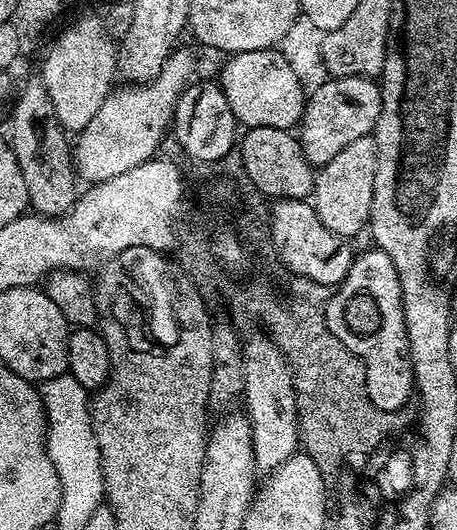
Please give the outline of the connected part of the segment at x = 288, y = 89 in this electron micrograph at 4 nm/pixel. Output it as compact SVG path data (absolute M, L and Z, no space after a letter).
M280 49L243 52L232 55L226 62L219 84L231 104L232 114L242 127L262 126L292 131L300 123L305 111L307 90Z

